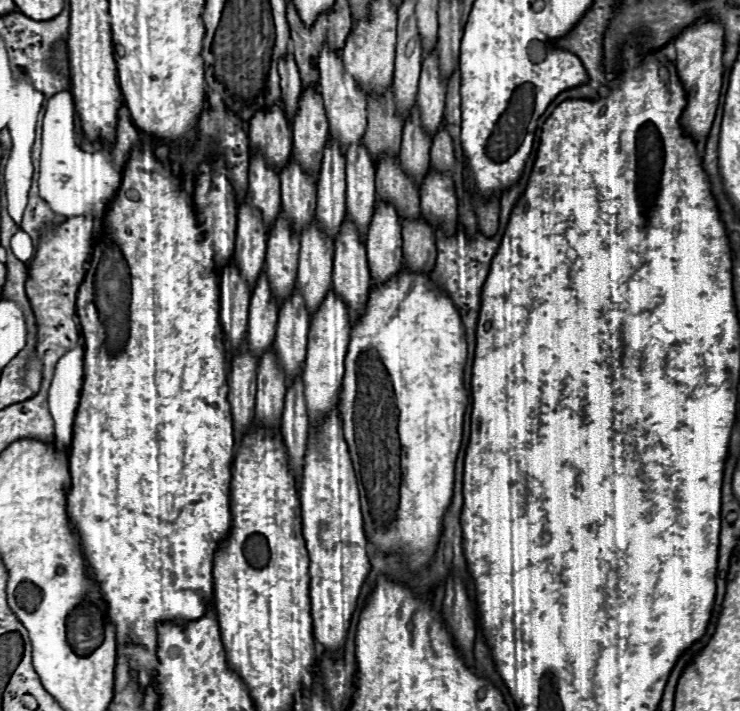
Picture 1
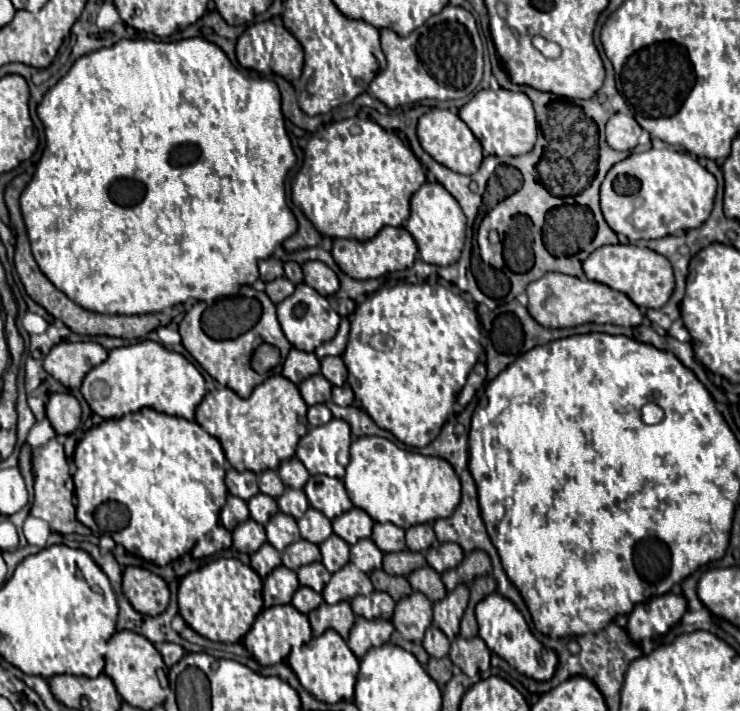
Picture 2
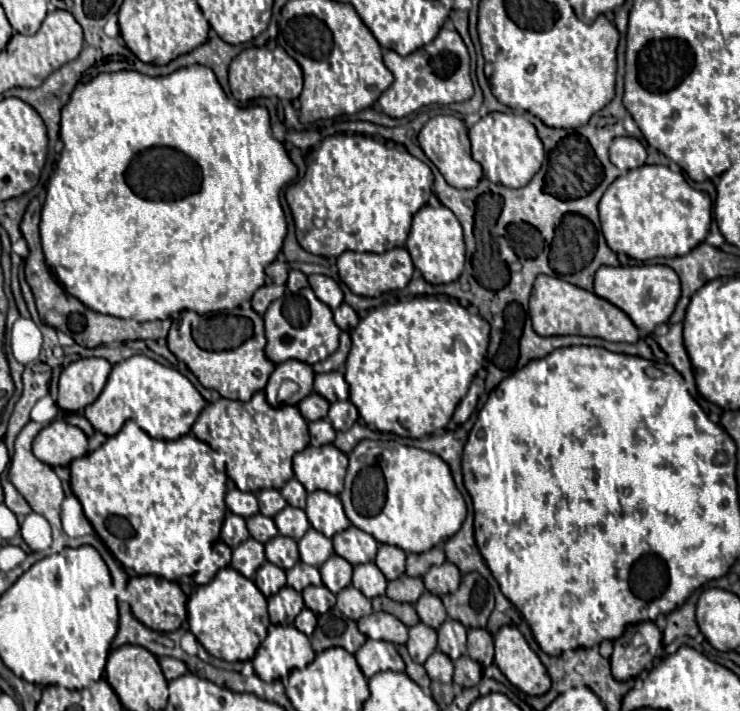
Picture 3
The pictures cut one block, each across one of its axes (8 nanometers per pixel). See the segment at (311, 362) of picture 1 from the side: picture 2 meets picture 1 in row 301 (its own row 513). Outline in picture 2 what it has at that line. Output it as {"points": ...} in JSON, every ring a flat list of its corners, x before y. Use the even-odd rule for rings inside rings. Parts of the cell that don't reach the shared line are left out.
{"points":[[326,474,310,476,304,486,304,492,310,506,320,508,320,512,324,512,324,516,328,518,336,518,340,516,340,512,352,508,352,500,344,488,344,482,338,478,330,478]]}

